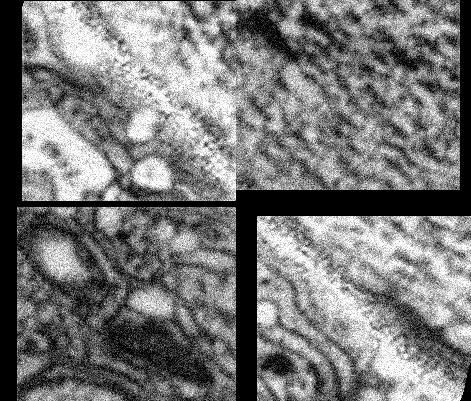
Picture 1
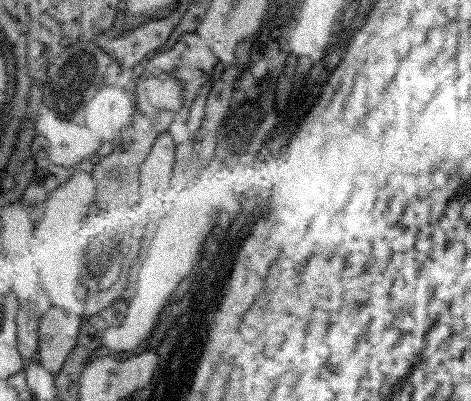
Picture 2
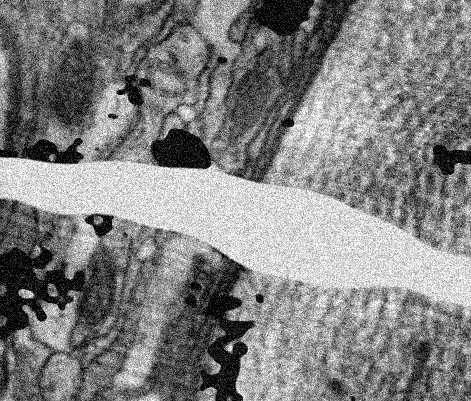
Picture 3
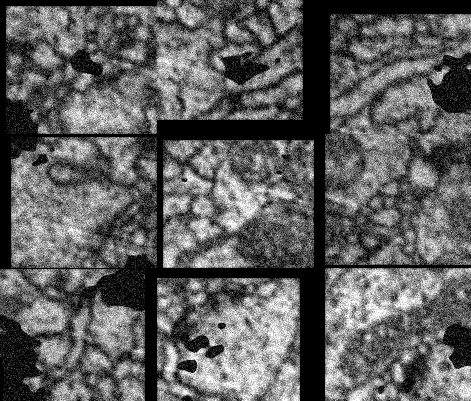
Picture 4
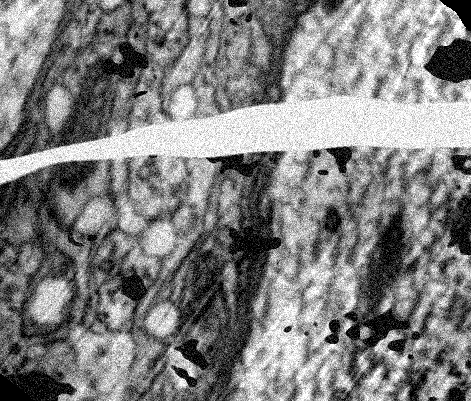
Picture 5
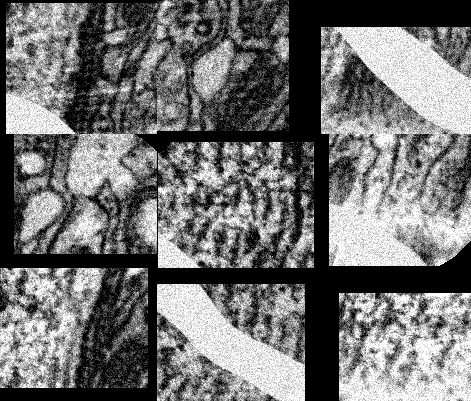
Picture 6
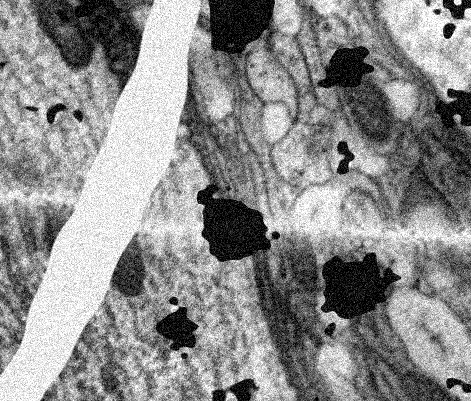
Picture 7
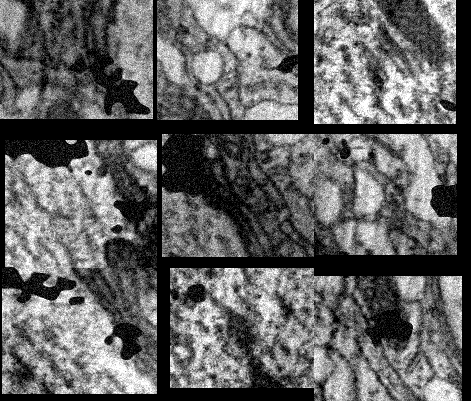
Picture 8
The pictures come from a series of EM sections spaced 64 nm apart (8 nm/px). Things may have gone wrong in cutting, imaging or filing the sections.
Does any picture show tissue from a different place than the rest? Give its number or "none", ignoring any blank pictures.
4

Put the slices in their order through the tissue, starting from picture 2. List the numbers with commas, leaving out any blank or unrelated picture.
2, 3, 6, 1, 5, 8, 7

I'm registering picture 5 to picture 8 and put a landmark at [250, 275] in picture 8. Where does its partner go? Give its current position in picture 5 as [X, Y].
[315, 369]

